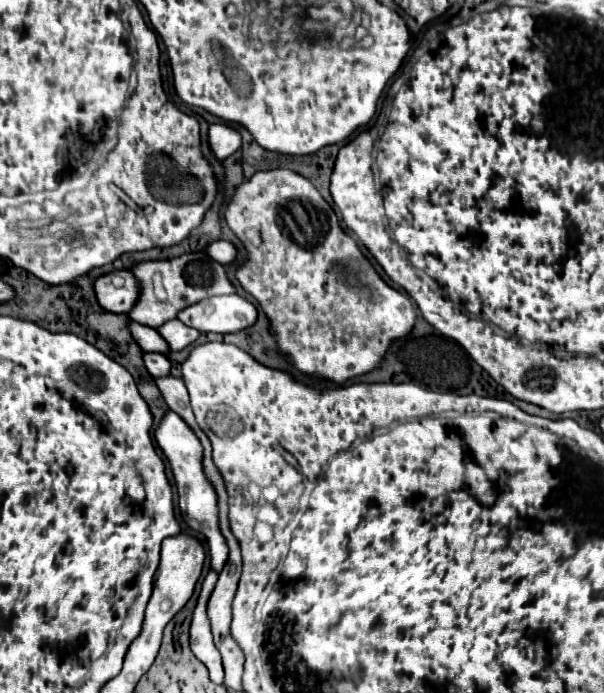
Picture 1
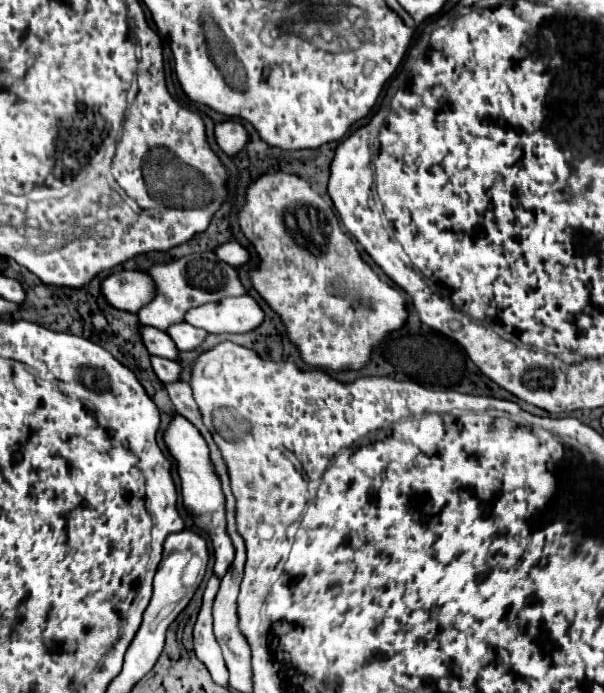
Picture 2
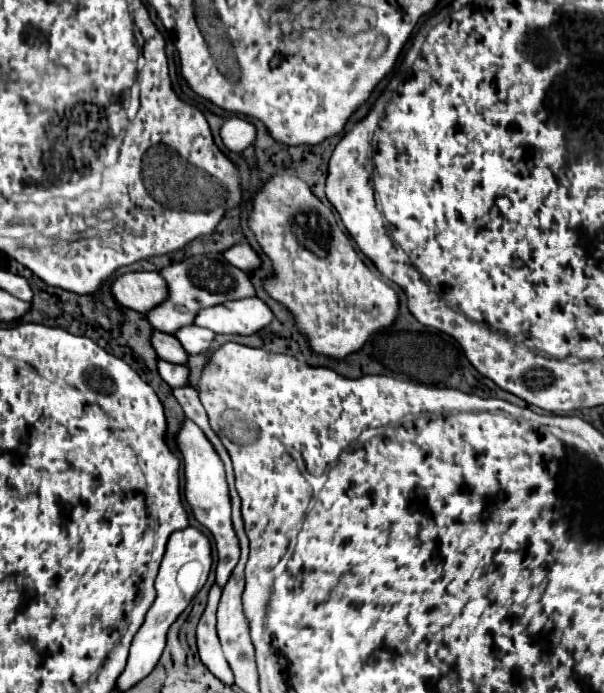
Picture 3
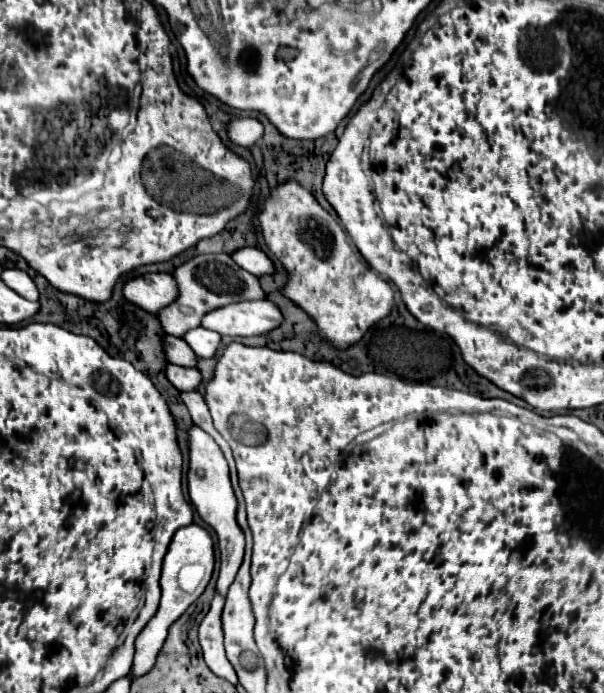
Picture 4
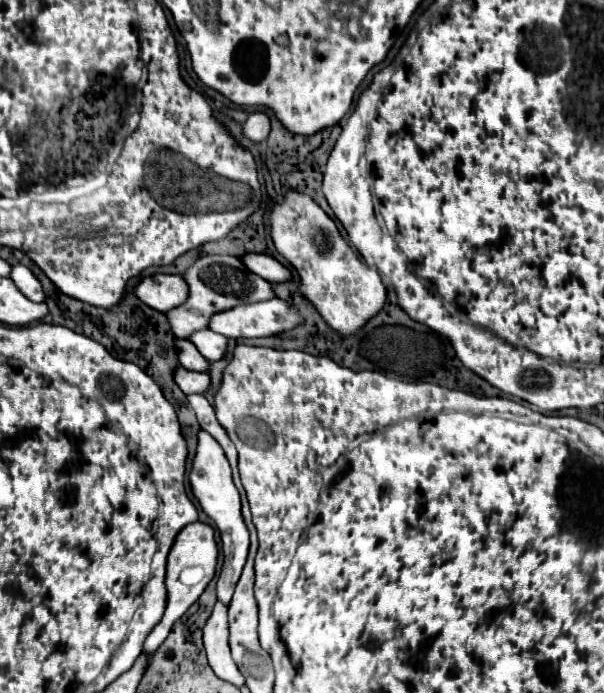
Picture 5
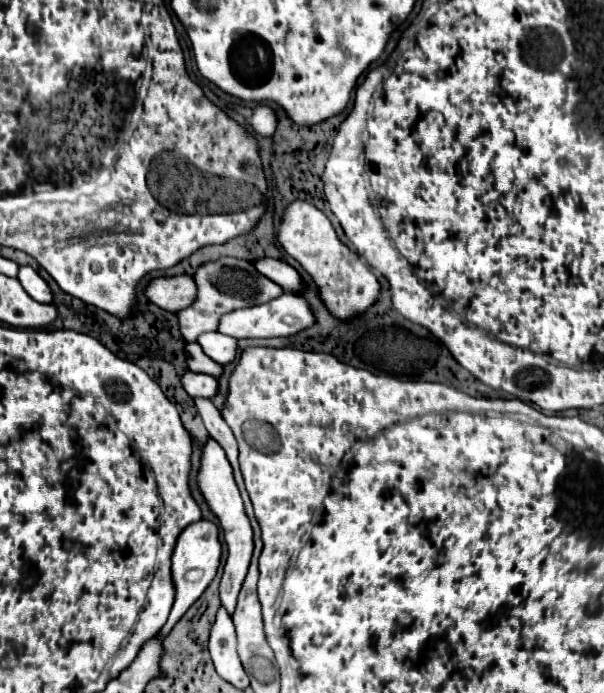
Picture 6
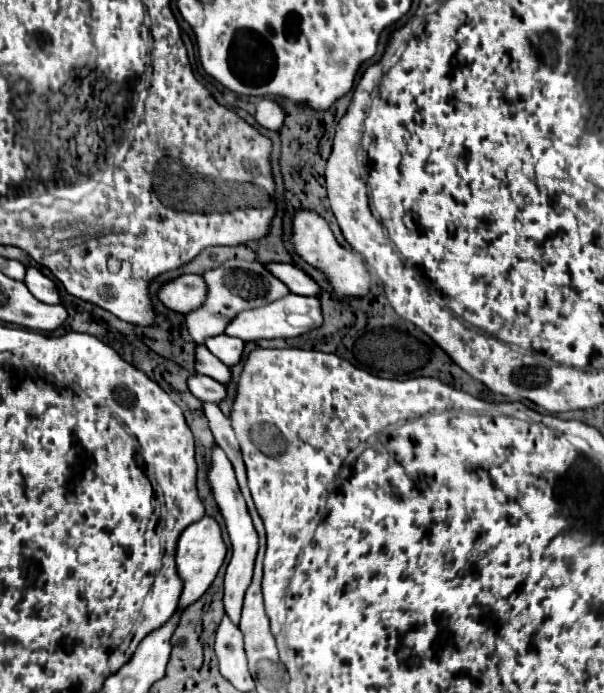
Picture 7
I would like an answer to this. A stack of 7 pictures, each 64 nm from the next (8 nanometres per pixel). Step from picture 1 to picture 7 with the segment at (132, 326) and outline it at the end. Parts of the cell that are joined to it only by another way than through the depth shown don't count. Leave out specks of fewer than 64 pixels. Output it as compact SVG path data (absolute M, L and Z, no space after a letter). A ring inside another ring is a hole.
M196 346L196 364L194 364L196 372L210 376L214 380L218 380L220 384L226 384L230 380L230 368L226 364L222 364L216 356L212 356L208 352L206 346Z

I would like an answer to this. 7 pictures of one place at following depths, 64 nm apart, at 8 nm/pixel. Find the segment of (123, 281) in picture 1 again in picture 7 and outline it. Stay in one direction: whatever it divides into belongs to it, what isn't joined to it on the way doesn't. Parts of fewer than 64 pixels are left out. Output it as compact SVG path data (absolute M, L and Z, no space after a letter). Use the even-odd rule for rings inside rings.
M198 274L178 276L158 290L158 300L174 312L192 312L206 298L206 282Z

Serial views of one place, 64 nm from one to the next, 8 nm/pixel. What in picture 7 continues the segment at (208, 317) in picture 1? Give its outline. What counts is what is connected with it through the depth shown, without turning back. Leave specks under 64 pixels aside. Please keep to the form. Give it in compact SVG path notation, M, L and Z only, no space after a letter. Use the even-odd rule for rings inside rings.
M288 294L282 300L276 300L264 308L252 308L252 310L244 310L236 314L236 318L232 318L226 324L224 332L228 336L236 336L248 342L248 340L260 340L260 338L296 338L312 328L318 328L320 324L322 324L322 312L320 312L318 298Z

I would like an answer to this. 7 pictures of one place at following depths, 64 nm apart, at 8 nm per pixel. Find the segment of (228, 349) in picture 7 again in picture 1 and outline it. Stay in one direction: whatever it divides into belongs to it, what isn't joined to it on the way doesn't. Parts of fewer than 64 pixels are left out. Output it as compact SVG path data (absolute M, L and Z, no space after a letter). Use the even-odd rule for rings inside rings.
M168 320L168 324L162 324L162 326L156 328L156 330L158 330L158 334L166 340L168 348L170 348L172 352L190 346L190 344L198 338L198 334L200 334L198 330L182 324L180 320Z

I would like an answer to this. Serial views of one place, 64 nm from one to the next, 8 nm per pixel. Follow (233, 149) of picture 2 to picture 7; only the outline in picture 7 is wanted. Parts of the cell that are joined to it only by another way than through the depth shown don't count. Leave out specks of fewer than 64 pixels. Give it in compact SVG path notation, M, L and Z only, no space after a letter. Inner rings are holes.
M260 100L256 106L256 122L266 130L280 130L284 122L284 110L272 100Z

